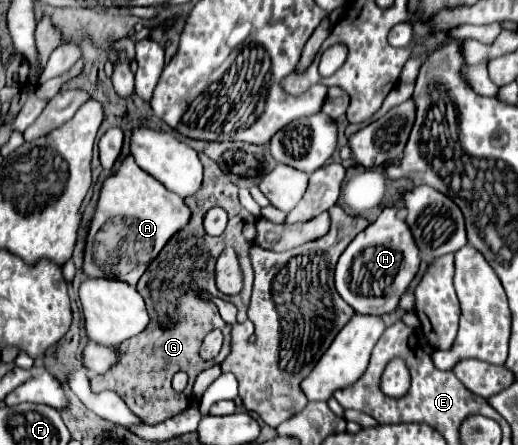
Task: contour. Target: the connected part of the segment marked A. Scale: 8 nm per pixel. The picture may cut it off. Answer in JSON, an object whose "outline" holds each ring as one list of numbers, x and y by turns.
{"outline":[[125,156,121,166,103,180,87,232,87,236,93,238,85,238,85,274,89,278,119,278,135,286,171,234,187,226,187,218,191,218,189,212,183,198,141,170,131,156]]}

